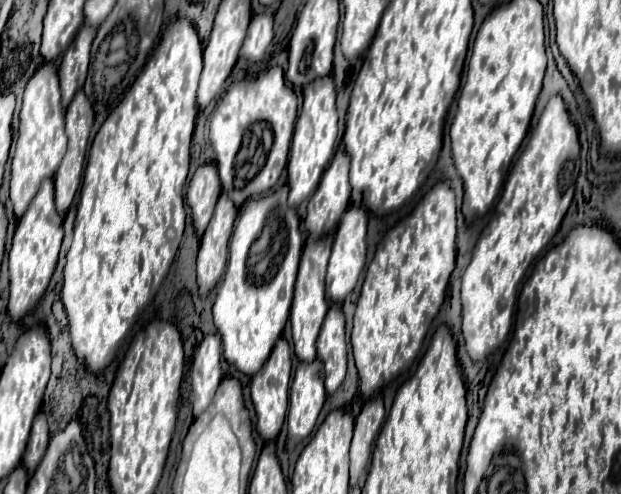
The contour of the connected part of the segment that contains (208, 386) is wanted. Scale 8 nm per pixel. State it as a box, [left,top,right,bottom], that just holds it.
[190,334,222,416]

